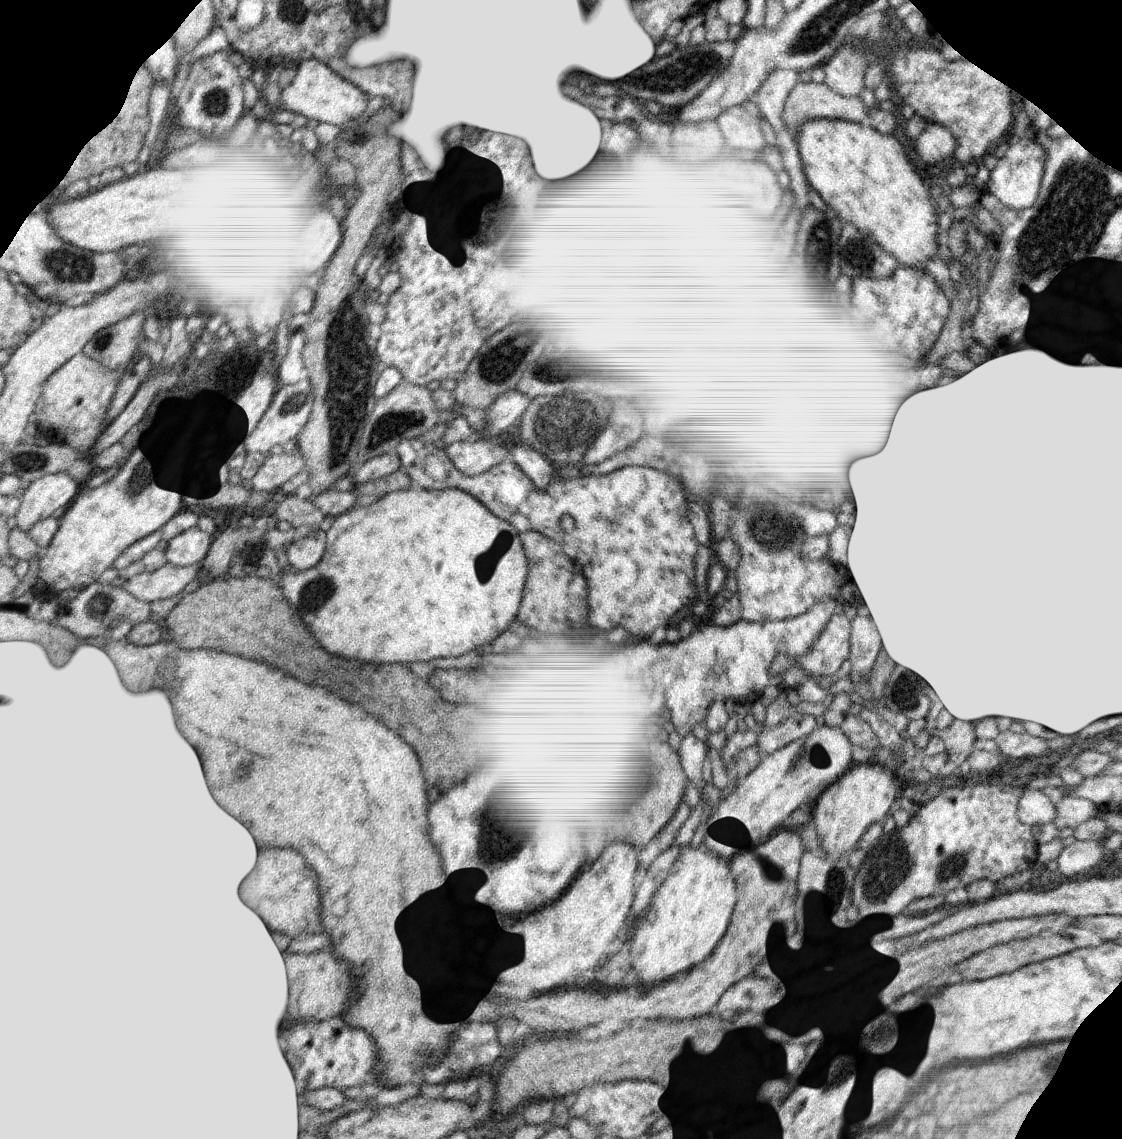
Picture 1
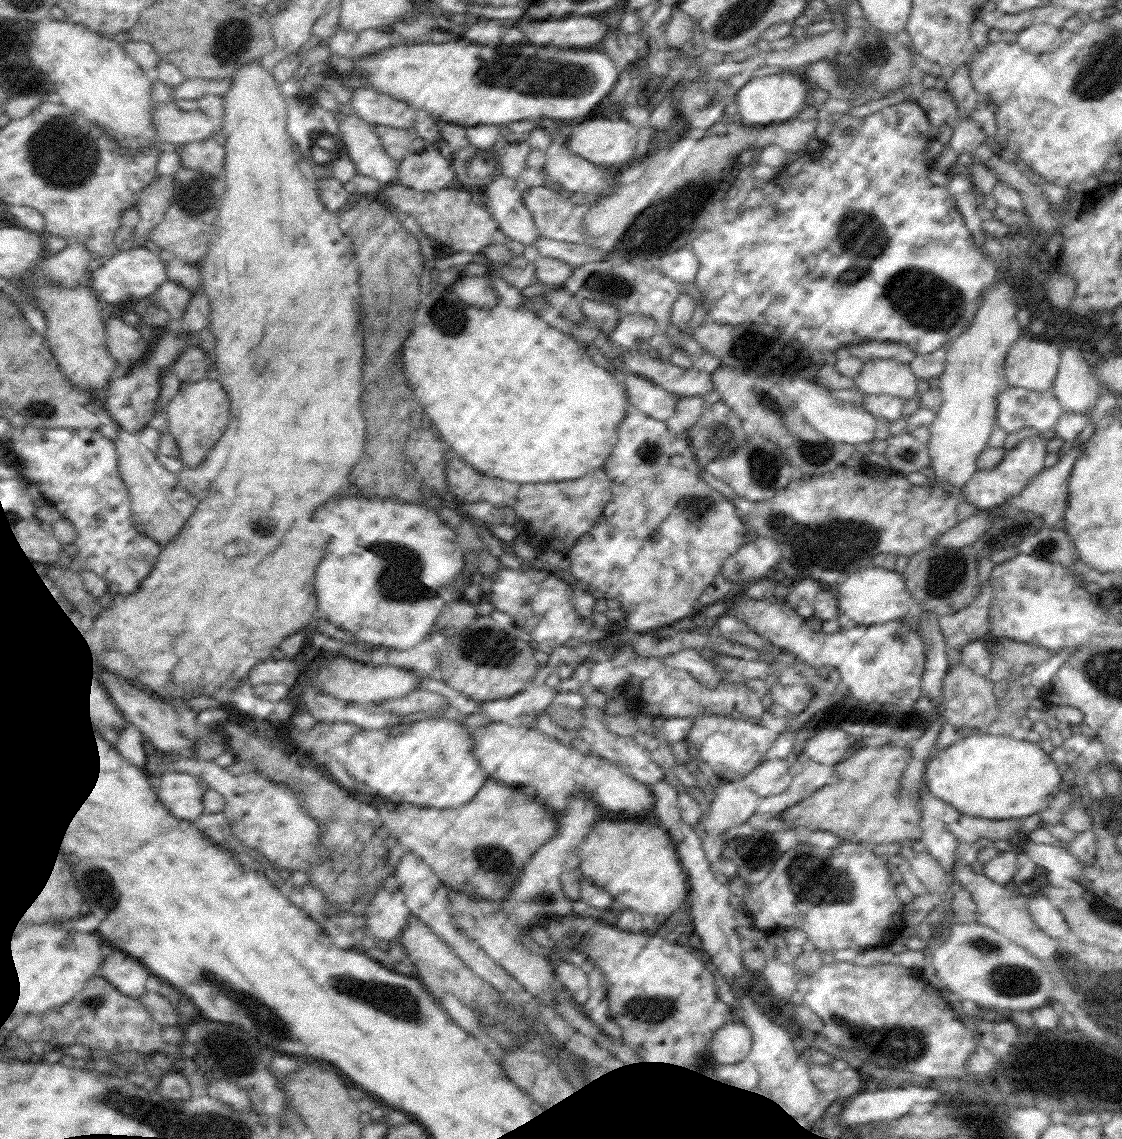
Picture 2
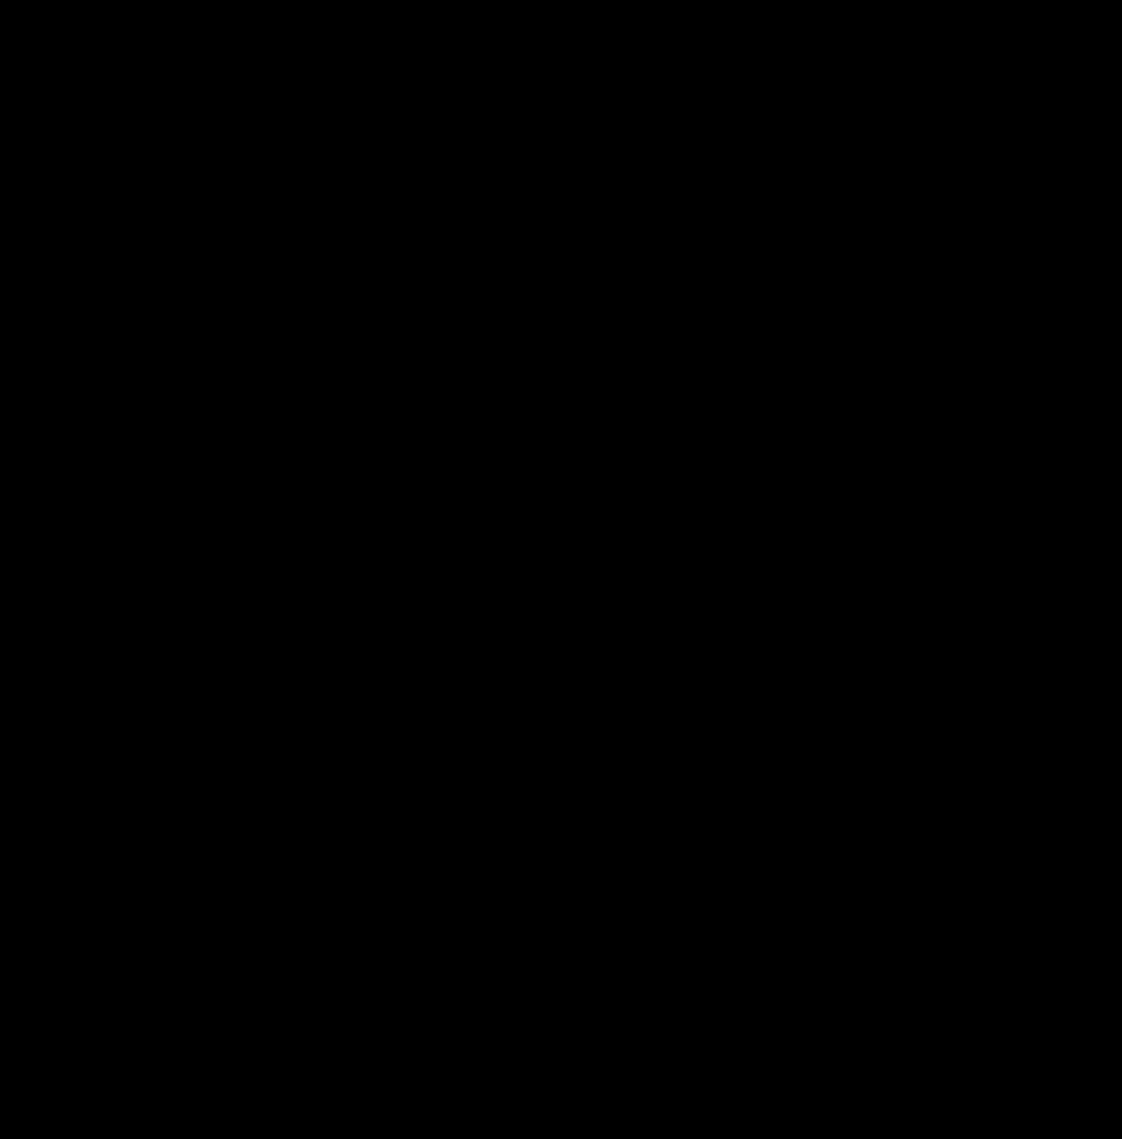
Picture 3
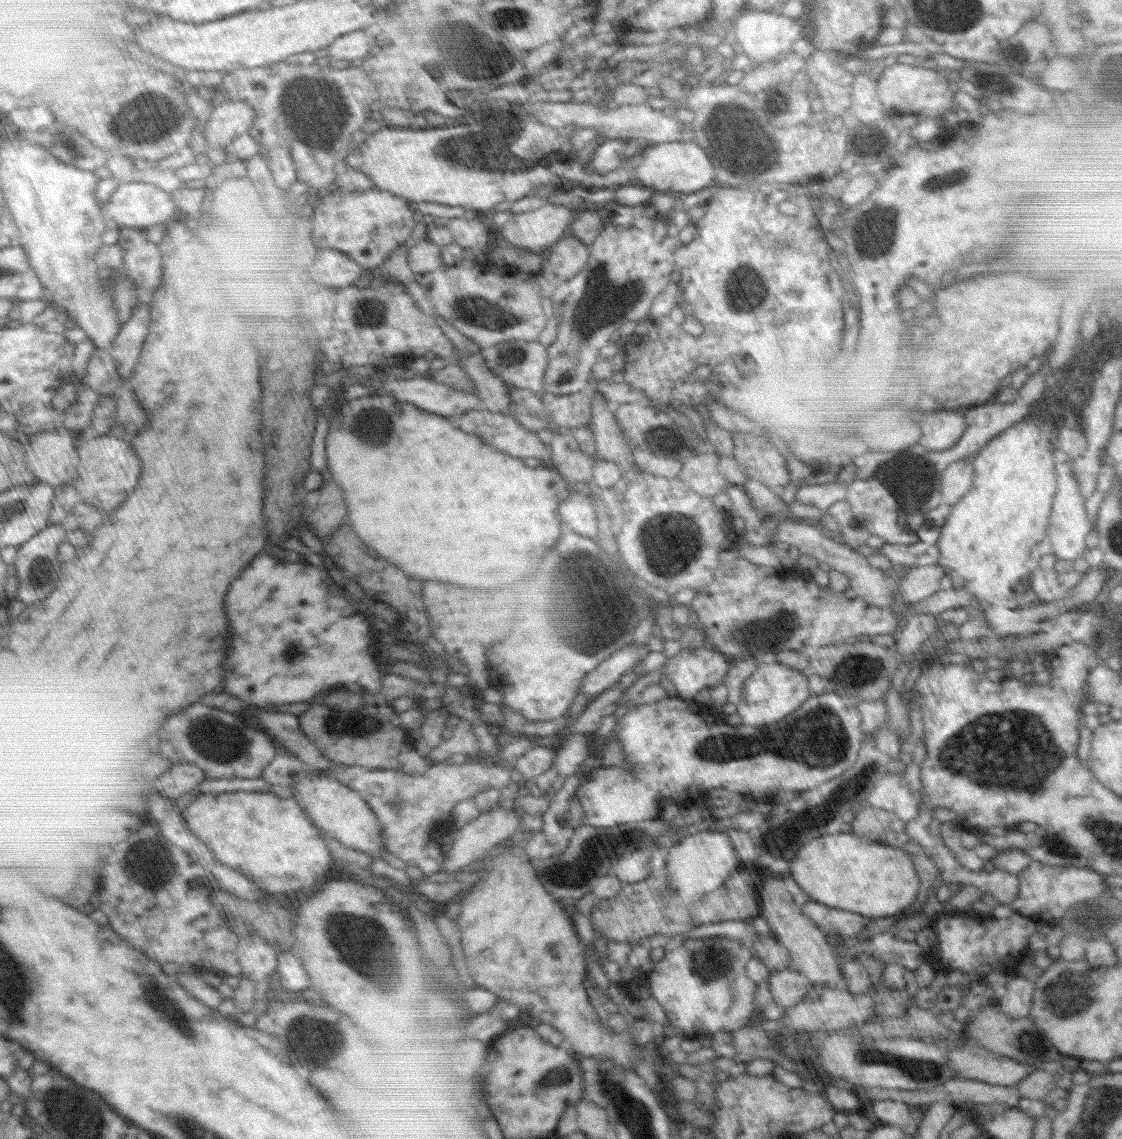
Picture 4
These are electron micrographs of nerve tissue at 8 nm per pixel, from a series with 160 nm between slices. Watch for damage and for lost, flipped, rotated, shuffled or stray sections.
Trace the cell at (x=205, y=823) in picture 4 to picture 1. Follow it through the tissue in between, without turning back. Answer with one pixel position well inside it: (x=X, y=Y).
(x=687, y=921)

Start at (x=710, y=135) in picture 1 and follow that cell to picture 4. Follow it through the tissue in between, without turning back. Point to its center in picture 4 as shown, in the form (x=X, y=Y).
(x=890, y=431)

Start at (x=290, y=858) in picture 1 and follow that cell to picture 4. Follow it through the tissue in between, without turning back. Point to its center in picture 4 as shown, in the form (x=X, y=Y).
(x=109, y=469)

